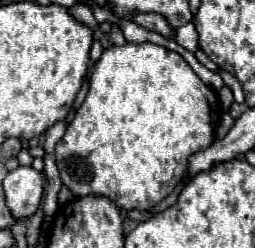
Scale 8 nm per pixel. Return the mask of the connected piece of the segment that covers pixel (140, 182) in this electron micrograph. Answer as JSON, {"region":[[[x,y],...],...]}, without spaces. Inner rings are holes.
{"region":[[[151,42],[109,46],[91,72],[85,102],[55,146],[61,180],[77,198],[101,194],[123,210],[151,210],[167,198],[185,176],[189,156],[211,146],[219,114],[221,106],[217,94],[201,82],[177,52],[169,52]]]}

